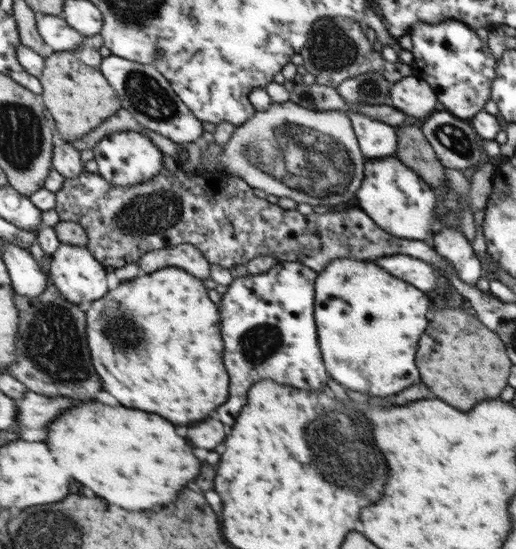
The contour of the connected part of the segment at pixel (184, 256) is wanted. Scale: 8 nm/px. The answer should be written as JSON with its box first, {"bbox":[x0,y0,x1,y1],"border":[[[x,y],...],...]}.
{"bbox":[136,244,210,280],"border":[[[190,244],[152,250],[142,255],[141,259],[142,261],[136,261],[136,263],[142,273],[152,273],[152,271],[162,268],[178,268],[193,274],[199,280],[210,277],[210,264],[200,251]]]}

